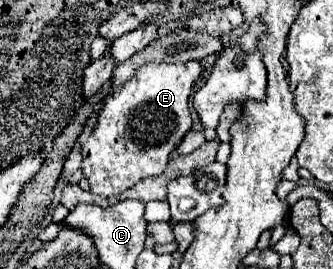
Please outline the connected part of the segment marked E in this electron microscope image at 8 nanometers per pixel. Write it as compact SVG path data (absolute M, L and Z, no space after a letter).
M200 61L142 63L120 89L108 95L80 149L82 171L94 195L120 195L140 179L160 175L166 169L168 155L192 127L188 97L200 73Z

